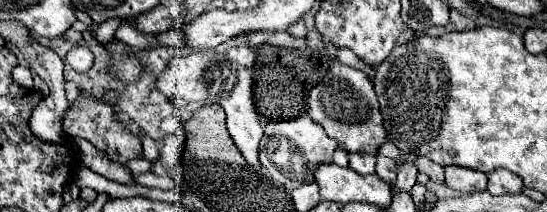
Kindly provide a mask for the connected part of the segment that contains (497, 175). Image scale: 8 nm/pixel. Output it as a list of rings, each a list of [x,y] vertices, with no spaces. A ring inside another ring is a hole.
[[[495,170],[489,174],[489,194],[493,196],[503,196],[503,194],[519,194],[523,192],[523,180],[515,174],[511,174],[509,170]]]

